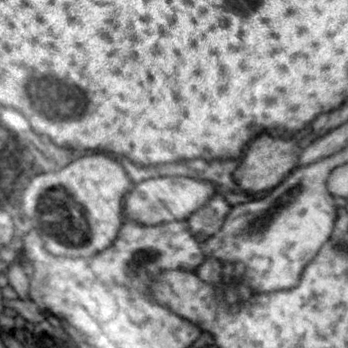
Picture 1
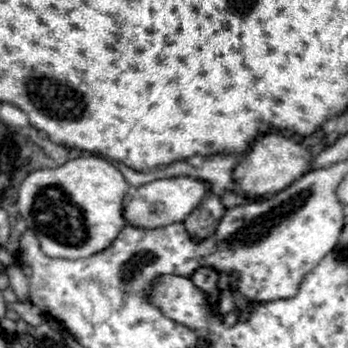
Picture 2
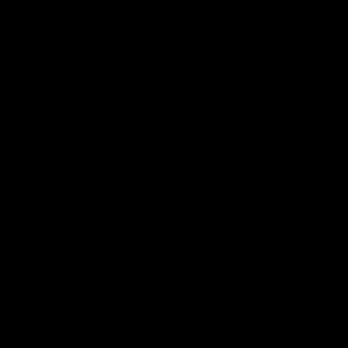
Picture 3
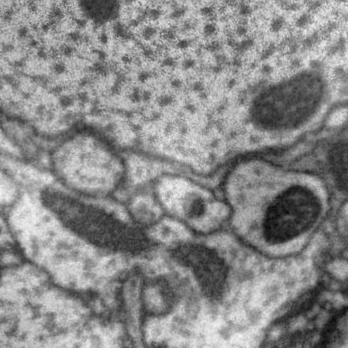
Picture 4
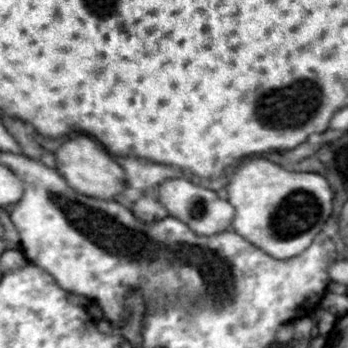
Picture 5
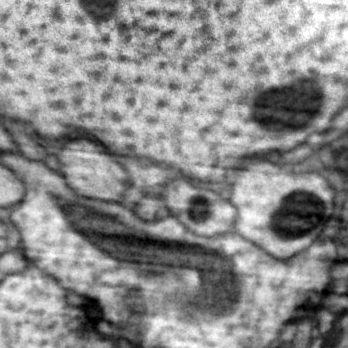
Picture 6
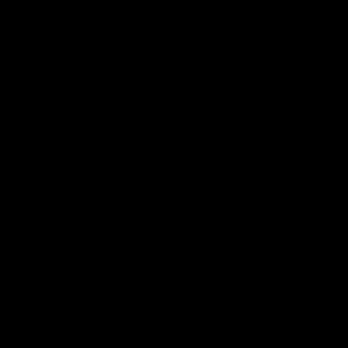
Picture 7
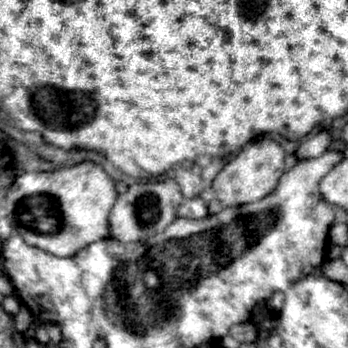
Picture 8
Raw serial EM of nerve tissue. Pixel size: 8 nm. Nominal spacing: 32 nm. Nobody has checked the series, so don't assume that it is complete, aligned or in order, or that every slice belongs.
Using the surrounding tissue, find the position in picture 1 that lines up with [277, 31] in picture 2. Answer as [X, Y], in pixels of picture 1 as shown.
[287, 32]

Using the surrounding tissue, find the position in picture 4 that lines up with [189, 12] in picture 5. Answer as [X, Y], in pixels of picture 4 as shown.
[192, 14]

